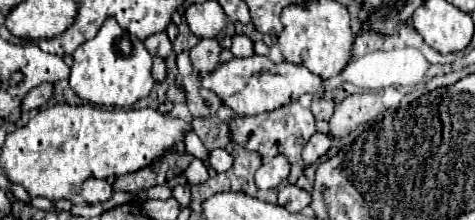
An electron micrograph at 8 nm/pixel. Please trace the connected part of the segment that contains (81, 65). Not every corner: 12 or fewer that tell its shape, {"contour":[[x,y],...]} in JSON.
{"contour":[[114,17],[72,57],[86,103],[130,107],[154,85],[152,55]]}

